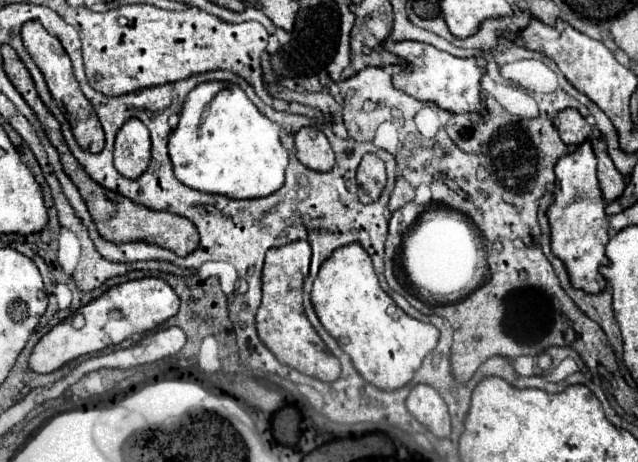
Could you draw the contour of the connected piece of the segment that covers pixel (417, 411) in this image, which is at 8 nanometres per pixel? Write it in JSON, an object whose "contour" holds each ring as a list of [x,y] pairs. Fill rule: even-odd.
{"contour":[[[414,385],[406,397],[406,409],[416,417],[432,435],[450,435],[450,413],[442,395],[430,385]]]}

